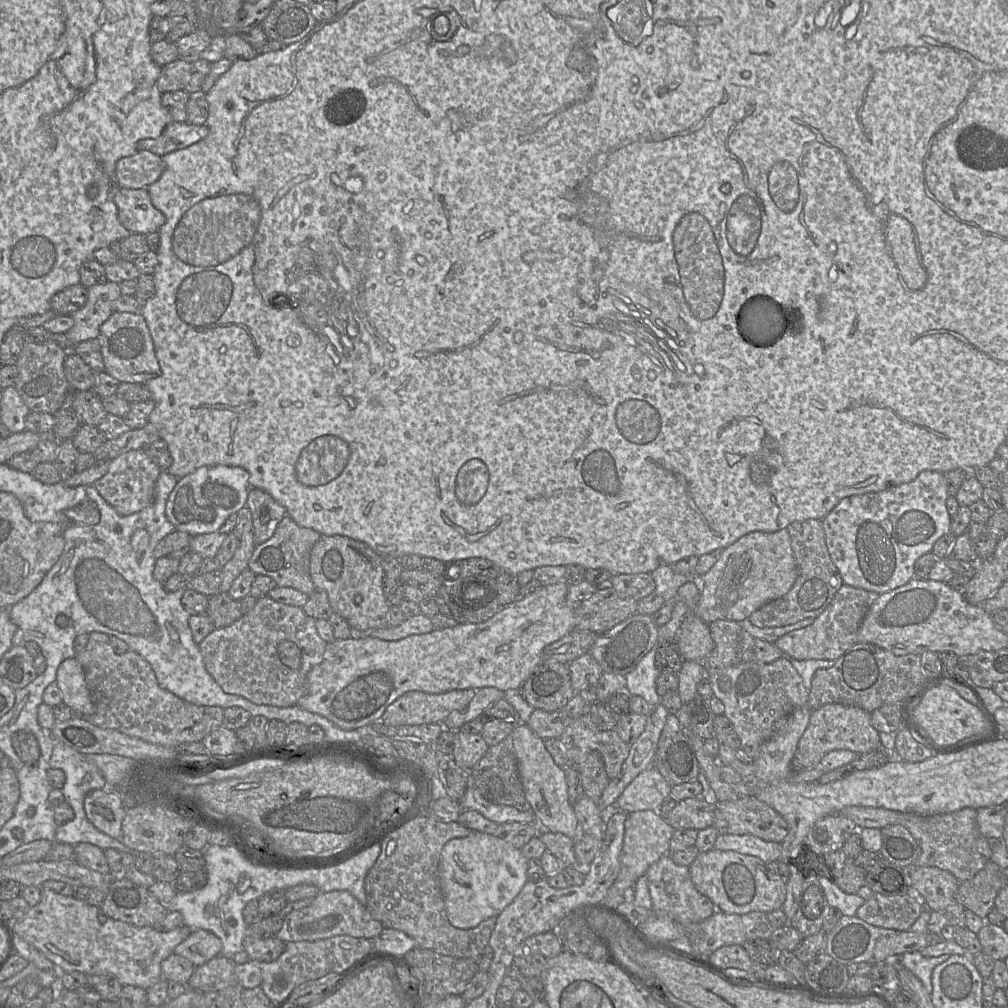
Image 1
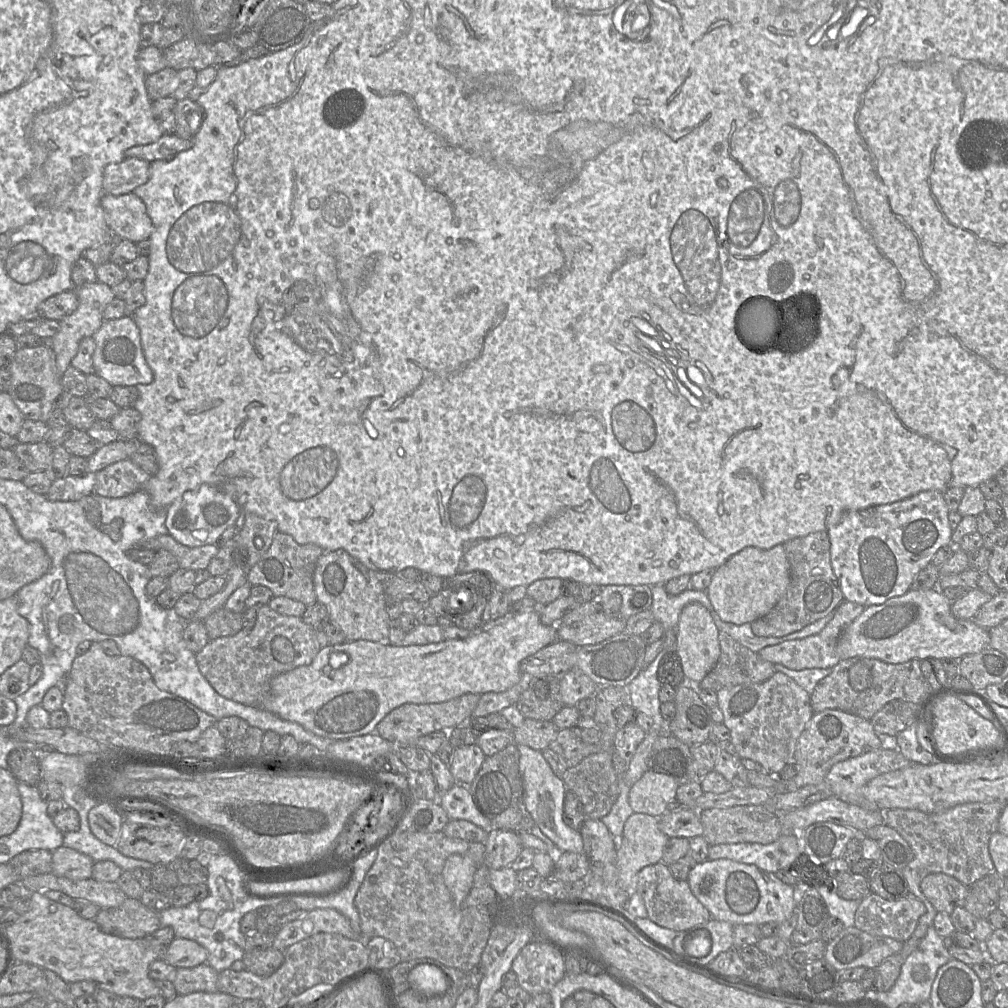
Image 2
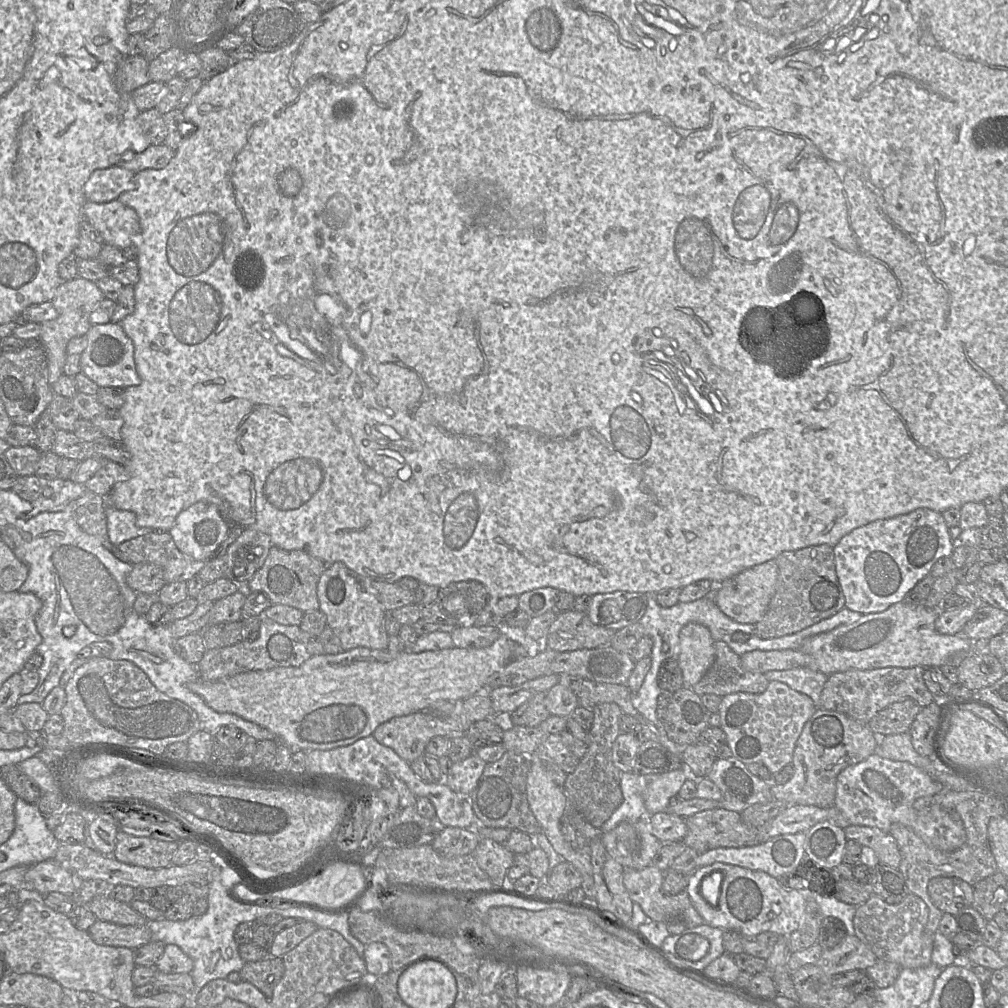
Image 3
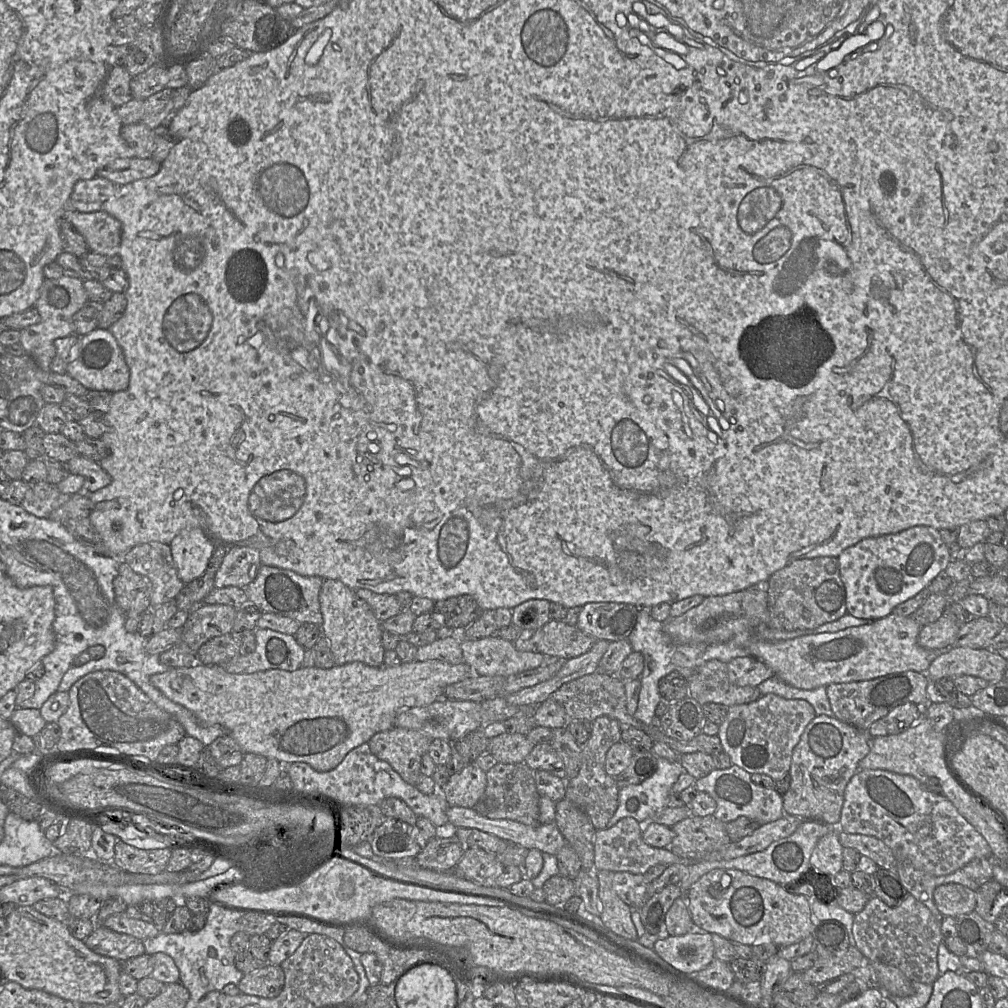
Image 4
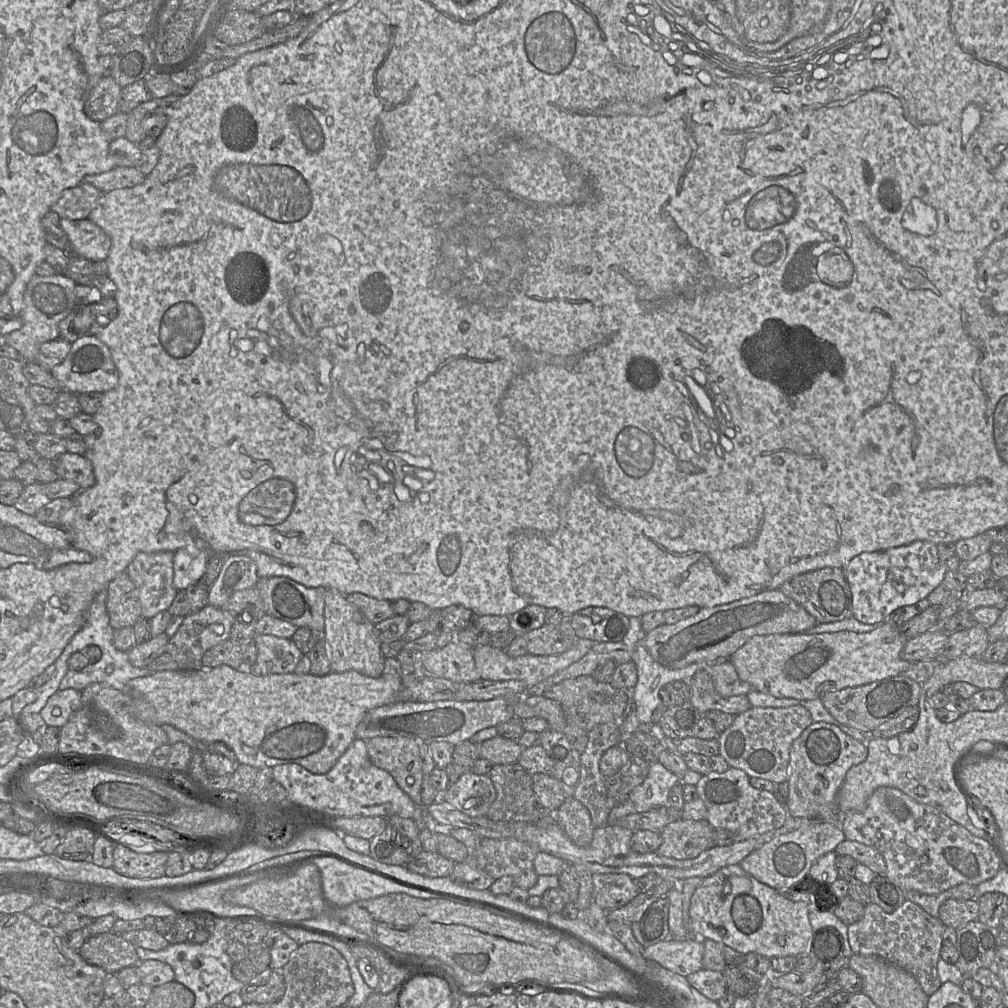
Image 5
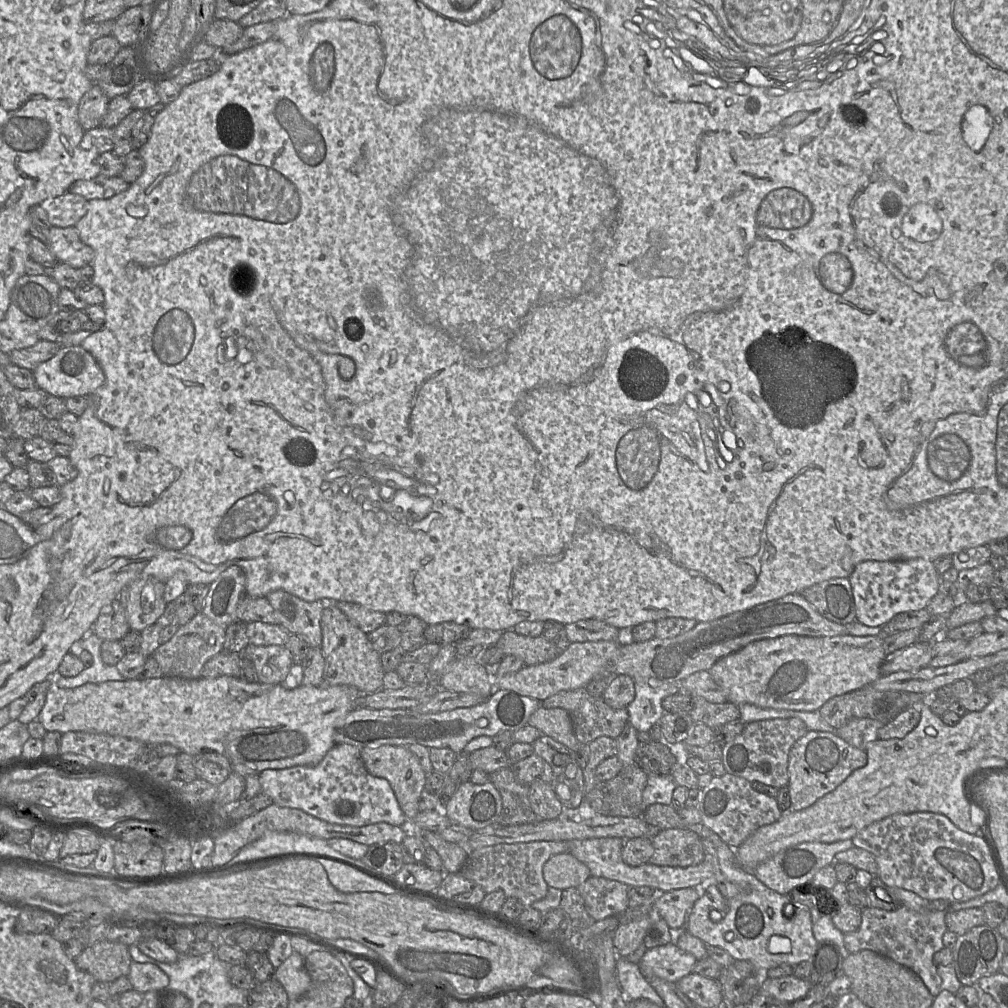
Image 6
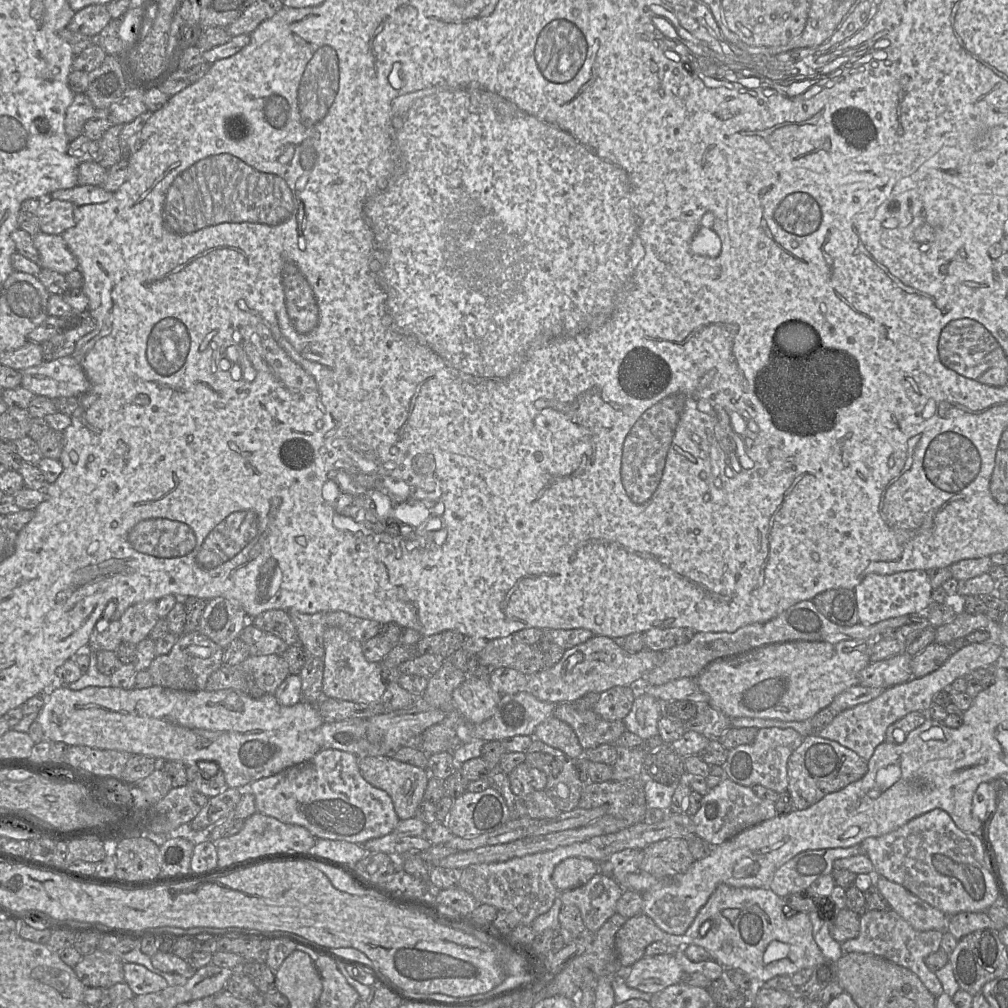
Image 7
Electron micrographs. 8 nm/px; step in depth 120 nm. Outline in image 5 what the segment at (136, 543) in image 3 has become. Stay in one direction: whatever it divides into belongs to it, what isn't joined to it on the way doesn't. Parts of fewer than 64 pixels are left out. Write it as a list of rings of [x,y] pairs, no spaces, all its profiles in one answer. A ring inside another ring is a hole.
[[[172,551],[139,552],[126,569],[139,592],[141,615],[148,620],[157,613],[168,610],[178,592],[173,583],[173,557],[174,553]]]

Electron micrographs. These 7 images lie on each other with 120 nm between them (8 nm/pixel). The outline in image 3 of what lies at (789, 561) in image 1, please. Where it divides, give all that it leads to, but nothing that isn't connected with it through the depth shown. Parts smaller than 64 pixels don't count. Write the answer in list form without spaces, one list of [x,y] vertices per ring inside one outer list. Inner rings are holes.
[[[775,559],[748,568],[736,576],[718,584],[713,594],[717,607],[729,618],[738,623],[756,624],[767,611],[775,591],[778,565]]]

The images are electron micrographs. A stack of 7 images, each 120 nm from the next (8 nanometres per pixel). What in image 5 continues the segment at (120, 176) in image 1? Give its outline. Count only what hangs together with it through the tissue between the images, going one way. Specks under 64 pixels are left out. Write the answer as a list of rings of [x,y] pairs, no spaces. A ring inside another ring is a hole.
[[[81,182],[75,187],[64,190],[51,211],[56,212],[60,218],[87,219],[99,198],[105,193],[107,192],[100,191],[92,184]]]

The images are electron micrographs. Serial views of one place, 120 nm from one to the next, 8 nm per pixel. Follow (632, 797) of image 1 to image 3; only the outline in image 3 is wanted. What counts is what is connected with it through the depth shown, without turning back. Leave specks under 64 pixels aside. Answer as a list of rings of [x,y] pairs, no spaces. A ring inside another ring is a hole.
[[[684,767],[667,773],[655,774],[655,779],[643,792],[643,801],[648,815],[666,811],[670,798],[678,795],[688,777],[689,774]]]

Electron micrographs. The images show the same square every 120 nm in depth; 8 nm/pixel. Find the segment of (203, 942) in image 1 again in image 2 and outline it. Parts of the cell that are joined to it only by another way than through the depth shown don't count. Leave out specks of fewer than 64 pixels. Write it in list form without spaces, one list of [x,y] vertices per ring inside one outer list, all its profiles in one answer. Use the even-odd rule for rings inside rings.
[[[176,938],[166,947],[162,959],[176,968],[192,968],[206,963],[208,951],[194,940]]]

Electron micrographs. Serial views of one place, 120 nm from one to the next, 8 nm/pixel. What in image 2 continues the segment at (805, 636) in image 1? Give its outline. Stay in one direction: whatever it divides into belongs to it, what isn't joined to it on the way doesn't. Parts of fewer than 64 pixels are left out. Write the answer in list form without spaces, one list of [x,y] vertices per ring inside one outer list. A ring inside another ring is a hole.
[[[844,600],[833,612],[833,616],[828,624],[818,634],[767,646],[757,653],[762,659],[773,664],[781,664],[791,670],[800,671],[811,668],[832,669],[840,662],[840,658],[836,652],[839,637],[864,610],[865,607],[863,605]]]

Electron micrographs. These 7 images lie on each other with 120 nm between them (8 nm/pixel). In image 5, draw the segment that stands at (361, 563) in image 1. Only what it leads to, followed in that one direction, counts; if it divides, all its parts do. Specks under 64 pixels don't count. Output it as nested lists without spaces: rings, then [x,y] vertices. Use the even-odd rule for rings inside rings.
[[[326,589],[324,602],[324,631],[321,639],[328,646],[331,671],[354,670],[372,678],[381,676],[385,657],[381,652],[381,642],[374,634],[374,625],[336,589]]]

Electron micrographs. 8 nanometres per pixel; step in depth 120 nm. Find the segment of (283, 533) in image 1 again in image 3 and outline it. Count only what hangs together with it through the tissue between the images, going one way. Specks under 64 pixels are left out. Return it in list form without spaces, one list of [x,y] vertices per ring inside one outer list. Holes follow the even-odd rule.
[[[272,545],[263,566],[255,572],[245,586],[240,587],[244,588],[246,593],[257,591],[265,593],[271,605],[288,605],[306,613],[319,610],[317,584],[326,568],[326,563],[305,551],[287,551]]]

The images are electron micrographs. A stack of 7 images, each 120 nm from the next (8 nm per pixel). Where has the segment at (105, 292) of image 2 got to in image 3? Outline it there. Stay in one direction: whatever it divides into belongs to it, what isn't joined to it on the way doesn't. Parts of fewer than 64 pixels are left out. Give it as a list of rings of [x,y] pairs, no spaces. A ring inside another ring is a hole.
[[[77,277],[69,281],[62,281],[58,286],[52,303],[58,312],[57,318],[41,323],[39,341],[47,353],[49,377],[52,386],[61,375],[66,360],[66,349],[70,339],[86,335],[91,328],[90,314],[105,298],[95,282]]]

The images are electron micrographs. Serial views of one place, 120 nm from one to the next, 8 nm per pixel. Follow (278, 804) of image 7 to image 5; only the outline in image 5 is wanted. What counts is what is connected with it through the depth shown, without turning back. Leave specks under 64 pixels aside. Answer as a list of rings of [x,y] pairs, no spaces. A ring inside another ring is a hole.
[[[357,739],[348,746],[336,764],[325,774],[314,774],[296,763],[273,767],[273,780],[279,782],[287,792],[288,806],[304,809],[327,817],[390,817],[398,815],[419,821],[421,830],[422,811],[398,786],[386,770],[376,767],[370,760],[366,740]]]

